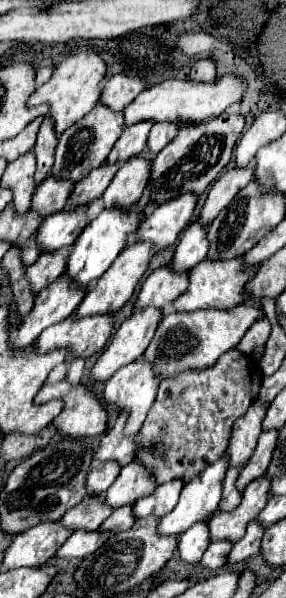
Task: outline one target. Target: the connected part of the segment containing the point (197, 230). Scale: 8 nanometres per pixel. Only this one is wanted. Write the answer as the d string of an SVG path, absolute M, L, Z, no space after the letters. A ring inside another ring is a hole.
M193 222L183 238L179 240L177 248L175 248L175 256L171 260L171 270L181 274L181 272L189 272L191 268L195 268L201 260L205 260L207 256L207 228L201 226L199 222Z

